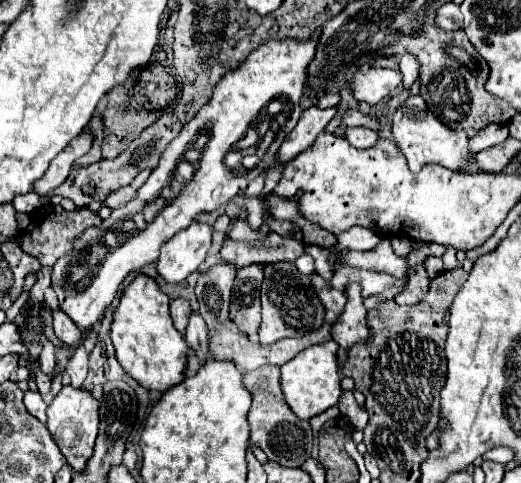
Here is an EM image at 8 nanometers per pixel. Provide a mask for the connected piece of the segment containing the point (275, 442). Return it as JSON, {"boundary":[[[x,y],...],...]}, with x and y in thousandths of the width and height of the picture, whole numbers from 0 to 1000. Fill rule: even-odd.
{"boundary":[[[497,762],[493,770],[474,770],[466,778],[478,812],[486,816],[486,836],[478,849],[482,878],[482,919],[497,923],[516,952],[547,965],[578,965],[601,928],[597,882],[585,870],[574,870],[555,841],[547,841],[547,824],[536,799],[536,762]]]}

